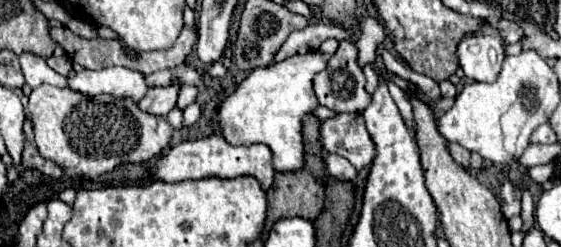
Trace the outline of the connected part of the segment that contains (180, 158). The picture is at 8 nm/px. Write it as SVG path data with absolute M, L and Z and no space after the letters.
M214 133L210 137L198 139L198 141L184 141L172 151L158 159L158 163L152 167L152 175L156 179L162 179L166 183L178 183L186 179L206 179L206 177L220 177L220 179L234 179L242 175L252 175L260 181L262 189L266 191L274 181L274 167L272 167L272 151L268 145L256 143L256 145L230 145L222 135Z

